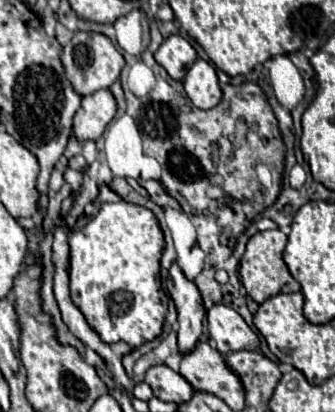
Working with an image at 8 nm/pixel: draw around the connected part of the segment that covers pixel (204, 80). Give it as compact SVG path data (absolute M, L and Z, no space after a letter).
M204 59L194 61L194 65L188 69L188 73L186 73L182 83L184 83L186 95L190 97L190 101L198 109L212 109L222 99L222 91L218 87L216 71Z

